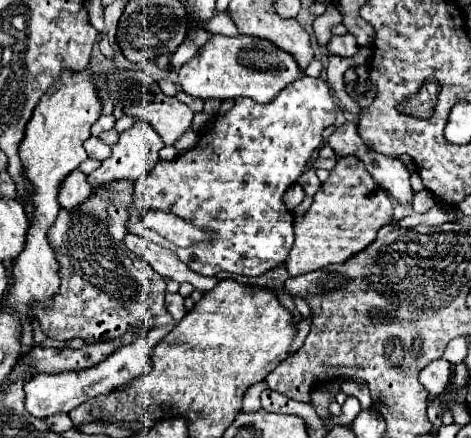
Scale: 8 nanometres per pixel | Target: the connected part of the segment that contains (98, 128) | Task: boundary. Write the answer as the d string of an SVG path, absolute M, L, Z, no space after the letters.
M100 116L96 122L94 122L94 126L92 126L92 136L100 136L104 130L112 130L112 126L114 126L114 116Z

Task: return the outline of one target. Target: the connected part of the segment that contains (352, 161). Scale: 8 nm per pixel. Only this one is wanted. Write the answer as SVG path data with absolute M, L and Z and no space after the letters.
M338 158L328 180L320 186L308 212L294 222L296 242L288 254L290 276L300 276L328 264L340 264L374 242L380 226L394 222L394 202L372 180L358 158Z

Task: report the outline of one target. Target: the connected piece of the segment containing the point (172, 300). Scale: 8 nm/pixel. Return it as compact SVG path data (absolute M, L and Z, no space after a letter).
M166 294L166 310L174 316L176 322L180 322L180 318L186 316L184 298L180 294Z

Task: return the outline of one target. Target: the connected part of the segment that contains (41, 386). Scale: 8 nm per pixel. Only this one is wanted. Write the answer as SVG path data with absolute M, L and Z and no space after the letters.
M166 326L148 330L148 334L140 334L138 340L134 340L128 346L118 348L114 354L110 354L106 360L102 360L94 368L86 368L86 370L78 370L78 372L60 372L60 374L54 374L54 376L50 376L50 374L34 376L32 380L28 380L24 384L26 410L34 418L42 418L42 420L48 418L50 414L60 414L60 412L68 414L72 408L80 406L82 402L86 402L86 400L90 400L94 396L100 396L100 394L108 394L114 388L120 388L122 384L130 382L132 378L136 378L136 376L140 376L144 372L150 372L152 370L150 352L160 342L160 338L164 338L166 332L168 332Z

